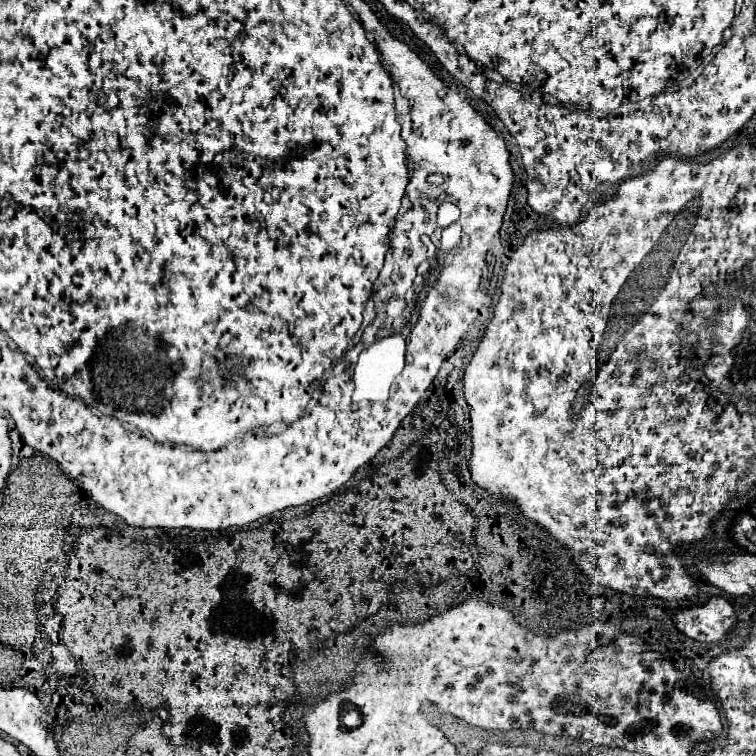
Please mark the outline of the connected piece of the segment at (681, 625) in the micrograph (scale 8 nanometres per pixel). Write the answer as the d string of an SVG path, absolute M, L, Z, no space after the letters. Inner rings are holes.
M711 595L703 605L673 609L671 621L683 635L703 643L715 643L727 635L737 619L733 605L725 597Z

